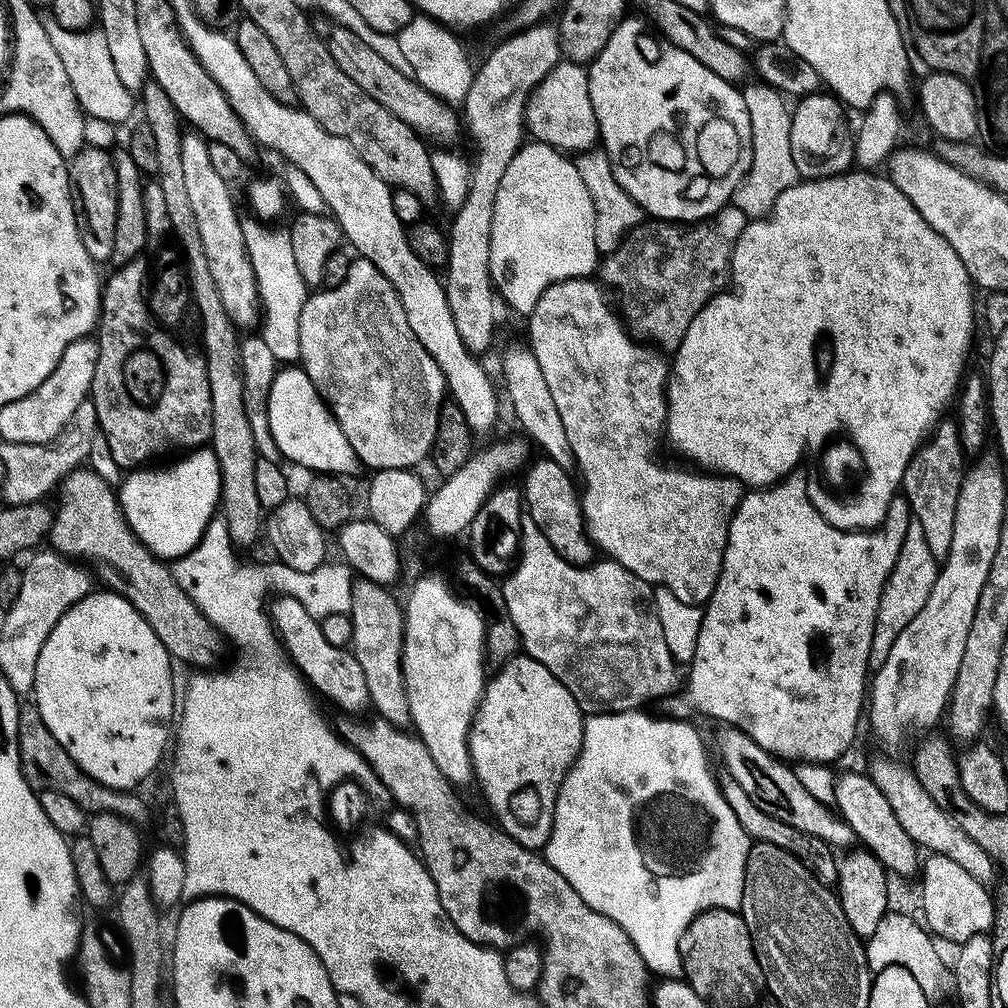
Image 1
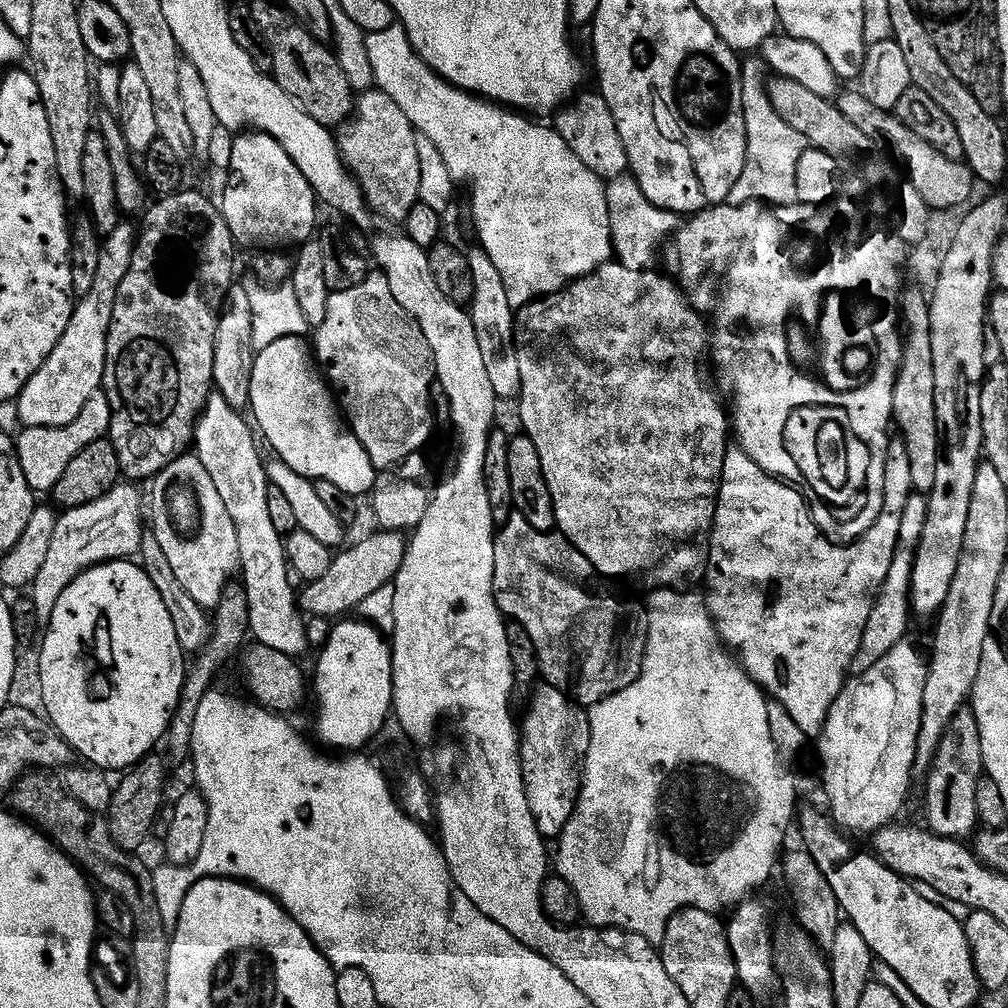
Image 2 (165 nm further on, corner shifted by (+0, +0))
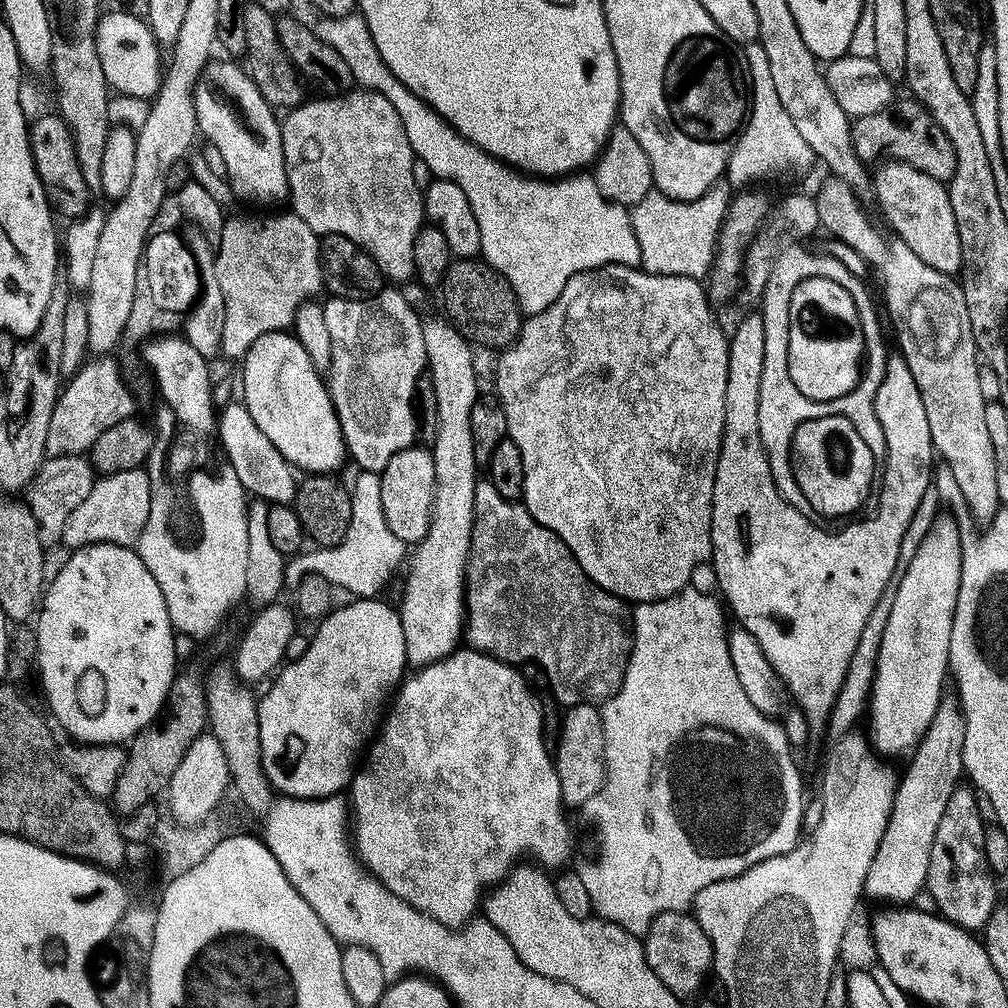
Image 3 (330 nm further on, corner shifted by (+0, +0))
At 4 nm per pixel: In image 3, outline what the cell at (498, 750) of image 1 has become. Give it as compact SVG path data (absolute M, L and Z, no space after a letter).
M573 704L563 713L560 742L554 748L556 773L562 786L562 798L569 809L591 805L594 794L604 784L604 727L600 708L595 704Z

